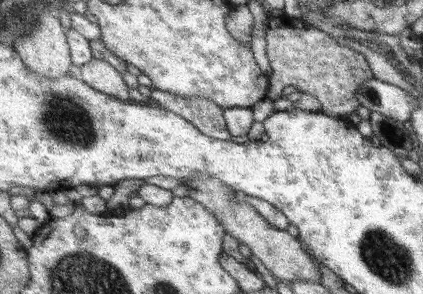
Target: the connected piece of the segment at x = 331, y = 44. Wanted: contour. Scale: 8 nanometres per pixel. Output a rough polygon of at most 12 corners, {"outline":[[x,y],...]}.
{"outline":[[269,18],[271,100],[293,86],[326,115],[360,107],[363,53],[303,19]]}

